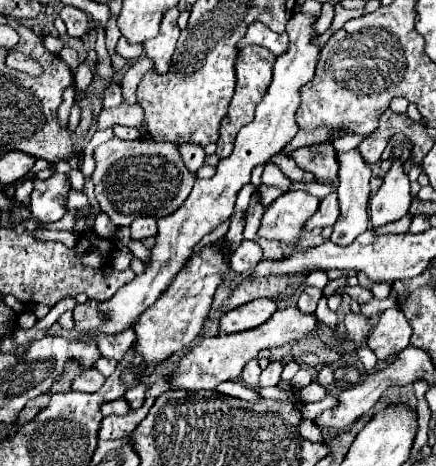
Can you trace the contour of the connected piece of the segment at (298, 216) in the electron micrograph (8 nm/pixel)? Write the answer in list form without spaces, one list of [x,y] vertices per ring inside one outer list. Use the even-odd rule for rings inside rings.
[[[290,190],[266,208],[258,234],[294,246],[304,232],[306,220],[316,214],[318,206],[320,198],[310,196],[304,190]]]

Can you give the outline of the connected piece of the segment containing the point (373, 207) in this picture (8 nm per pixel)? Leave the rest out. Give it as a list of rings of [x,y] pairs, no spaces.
[[[396,160],[390,172],[384,176],[382,188],[370,200],[370,224],[376,230],[388,222],[396,222],[408,214],[412,196],[410,196],[410,180],[404,174],[404,166]]]

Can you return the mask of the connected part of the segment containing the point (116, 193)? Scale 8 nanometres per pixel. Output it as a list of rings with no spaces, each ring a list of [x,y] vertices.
[[[110,138],[94,150],[96,170],[92,182],[96,186],[96,200],[100,210],[108,214],[114,226],[130,226],[138,216],[162,218],[172,214],[188,198],[196,174],[184,166],[178,150],[170,142],[126,142],[120,138]]]

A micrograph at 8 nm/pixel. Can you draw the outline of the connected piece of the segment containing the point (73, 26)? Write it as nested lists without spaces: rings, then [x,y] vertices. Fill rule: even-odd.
[[[64,6],[62,12],[60,12],[60,18],[64,20],[70,36],[80,38],[86,30],[90,30],[90,22],[88,22],[88,18],[86,18],[86,12],[82,12],[80,8]]]

